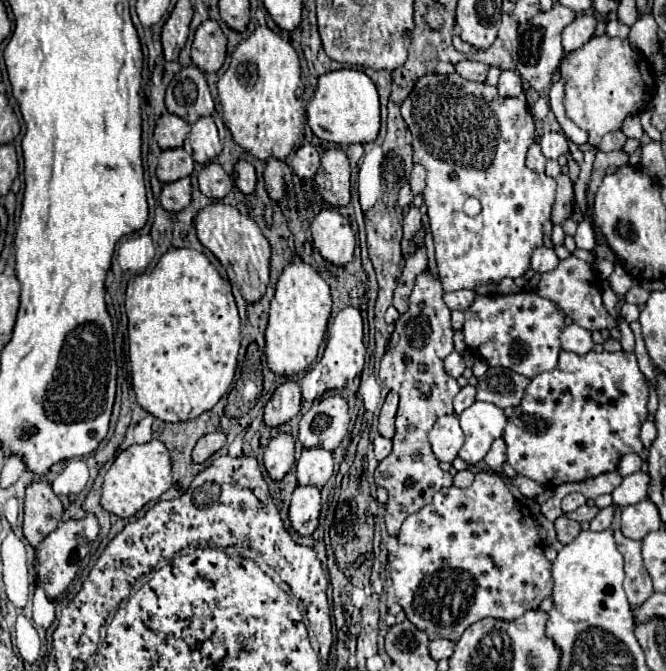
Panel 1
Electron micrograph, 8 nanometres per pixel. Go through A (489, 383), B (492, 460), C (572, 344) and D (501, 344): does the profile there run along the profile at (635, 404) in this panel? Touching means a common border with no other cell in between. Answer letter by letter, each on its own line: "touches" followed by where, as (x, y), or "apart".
A: touches (521, 398)
B: touches (506, 448)
C: touches (576, 353)
D: touches (551, 370)

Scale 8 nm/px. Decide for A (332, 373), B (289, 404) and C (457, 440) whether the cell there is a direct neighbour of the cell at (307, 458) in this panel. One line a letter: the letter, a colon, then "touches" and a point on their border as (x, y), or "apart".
A: apart
B: apart
C: apart

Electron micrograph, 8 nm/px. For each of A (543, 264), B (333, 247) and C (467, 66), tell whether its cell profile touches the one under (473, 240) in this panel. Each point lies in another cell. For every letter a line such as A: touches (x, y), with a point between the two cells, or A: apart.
A: touches (533, 252)
B: apart
C: touches (468, 79)

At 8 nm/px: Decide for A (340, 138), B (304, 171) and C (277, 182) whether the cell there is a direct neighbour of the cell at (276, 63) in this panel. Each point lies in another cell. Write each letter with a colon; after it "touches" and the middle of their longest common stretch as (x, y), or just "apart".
A: touches (305, 115)
B: touches (294, 150)
C: touches (276, 158)

